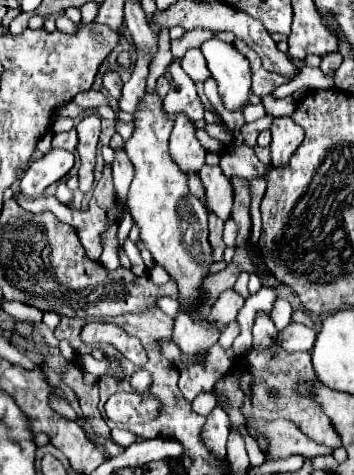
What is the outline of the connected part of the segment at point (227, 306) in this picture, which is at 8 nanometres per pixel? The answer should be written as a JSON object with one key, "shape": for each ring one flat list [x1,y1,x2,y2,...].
{"shape":[[230,289,230,291,226,291,226,293,222,293,218,297,218,301,214,303,214,307,212,307,210,315,208,315,208,321,212,325,216,325,218,331,222,331,224,325,228,325,228,323,232,323,236,319,242,305,244,305,244,297]]}

